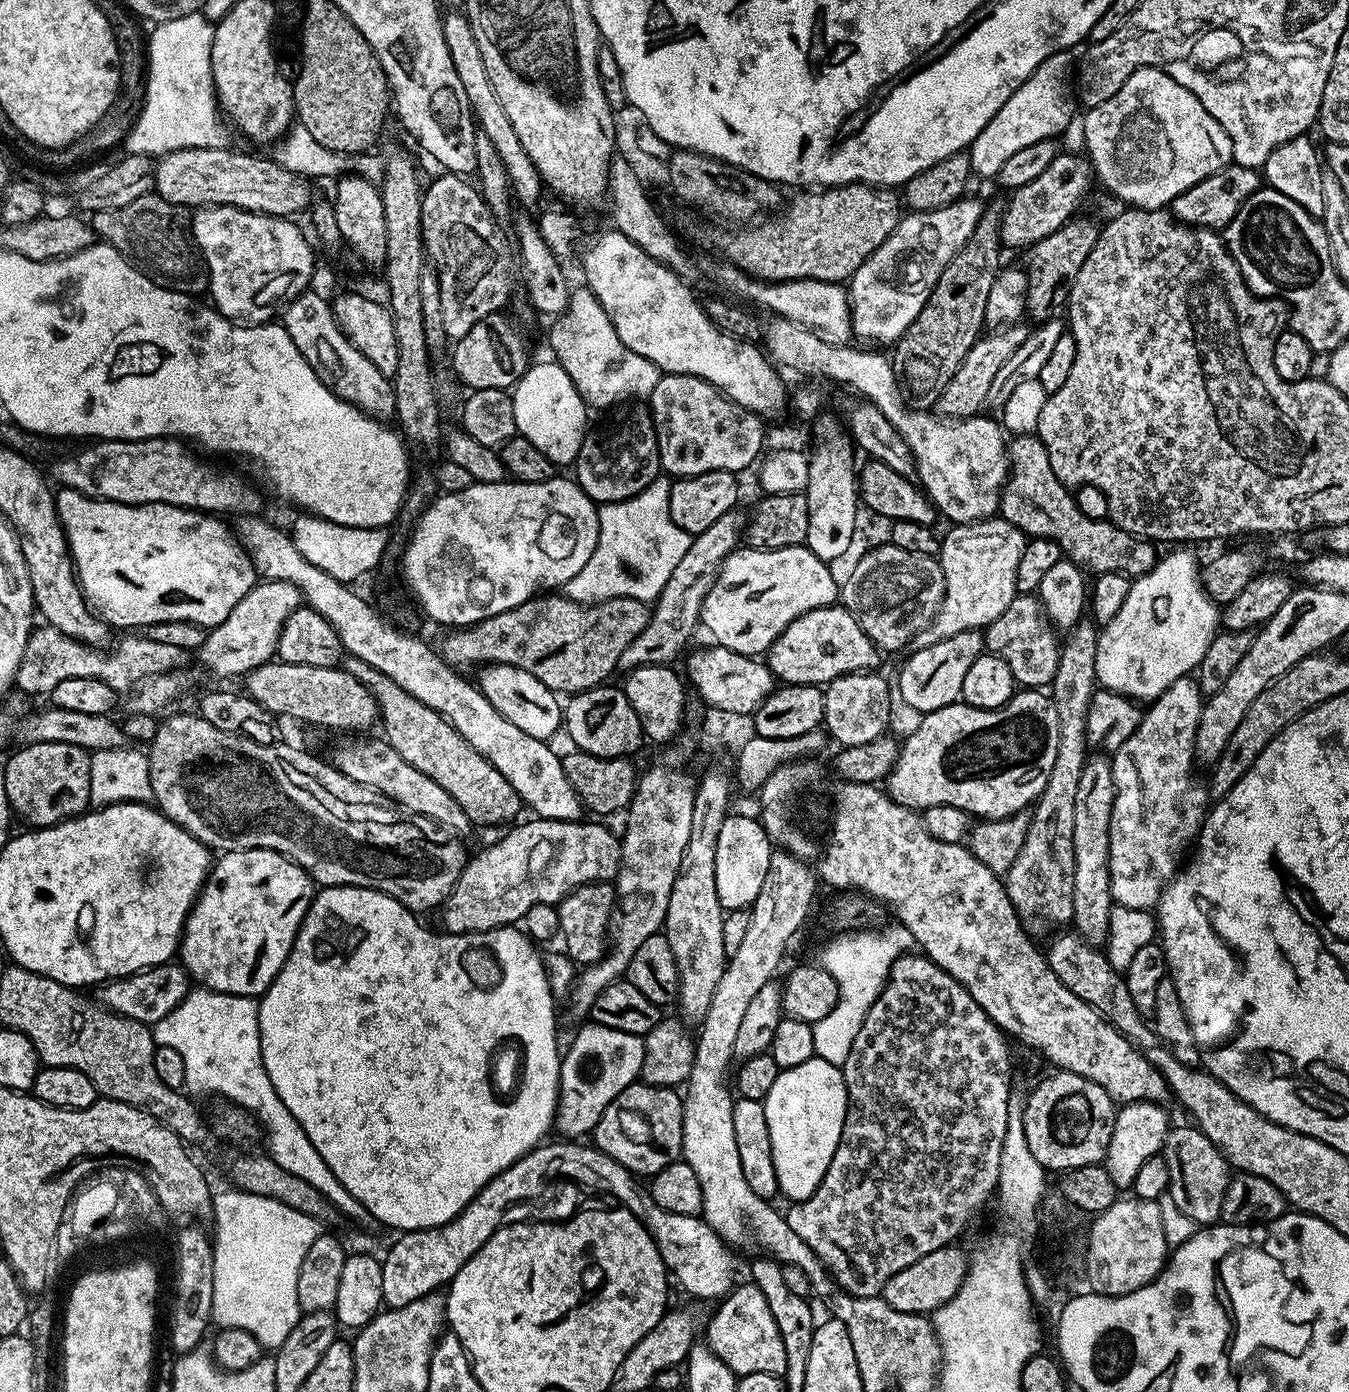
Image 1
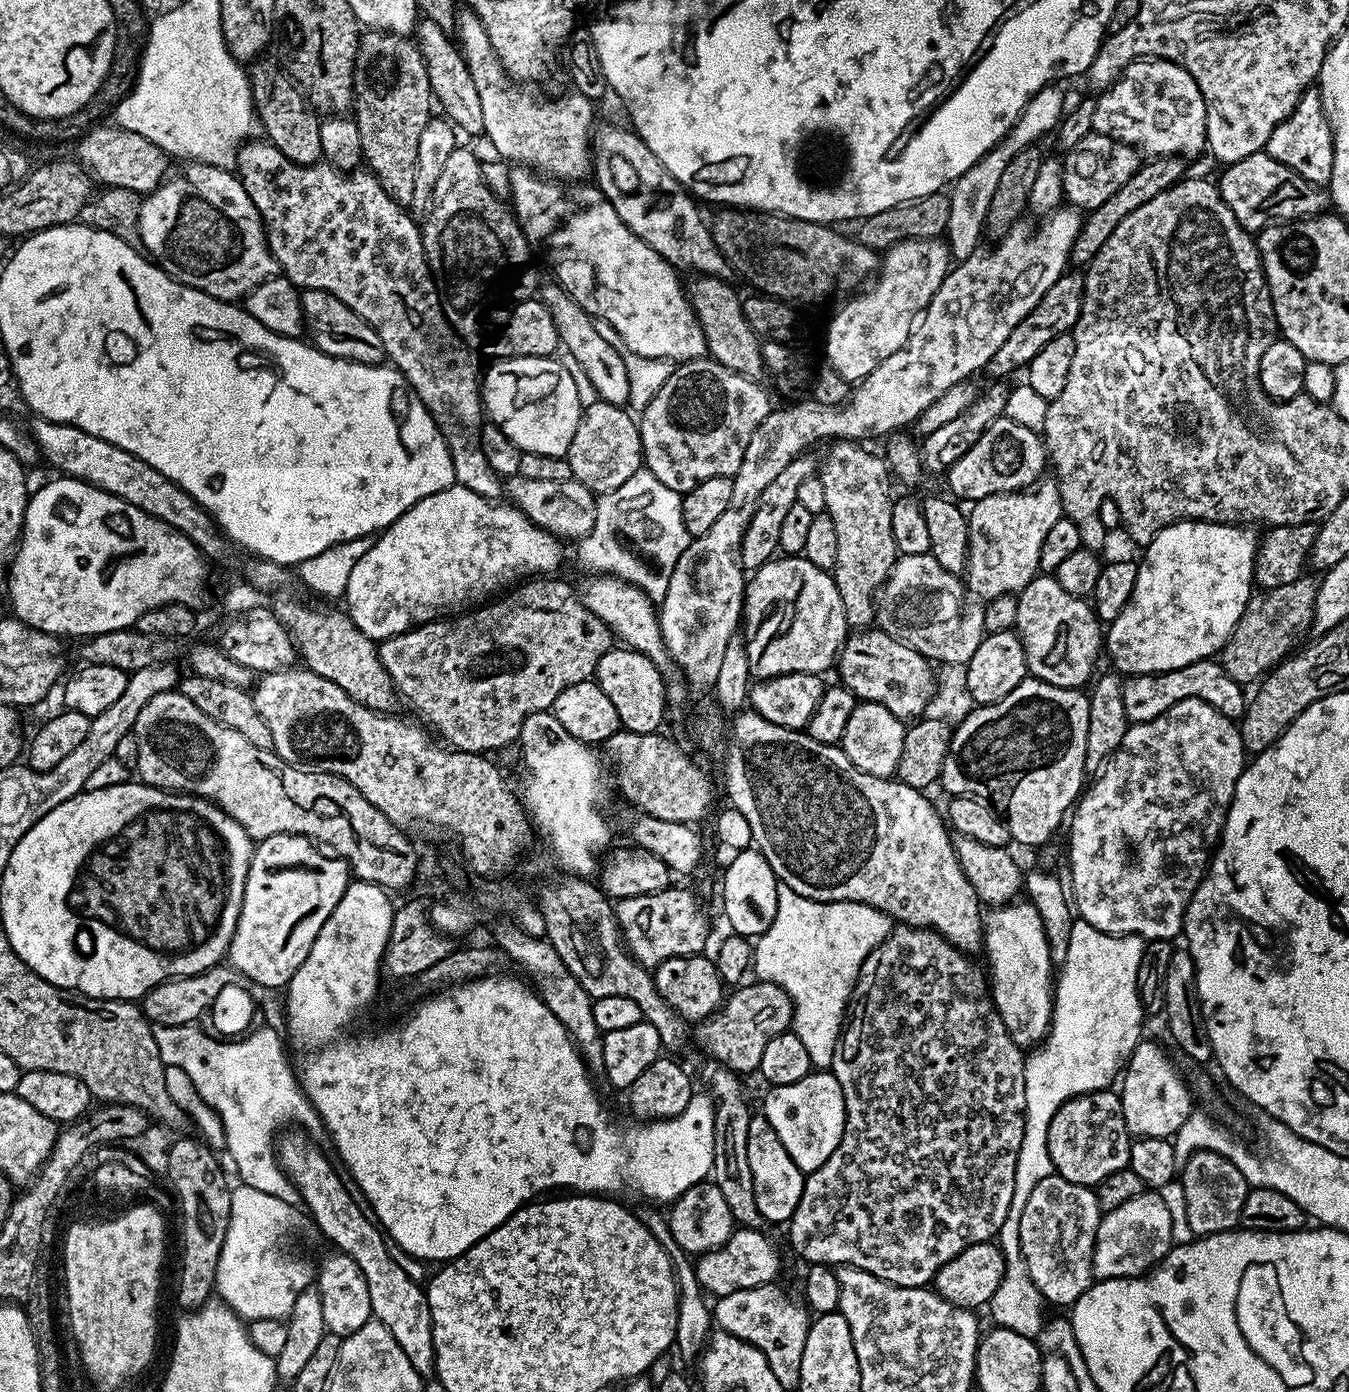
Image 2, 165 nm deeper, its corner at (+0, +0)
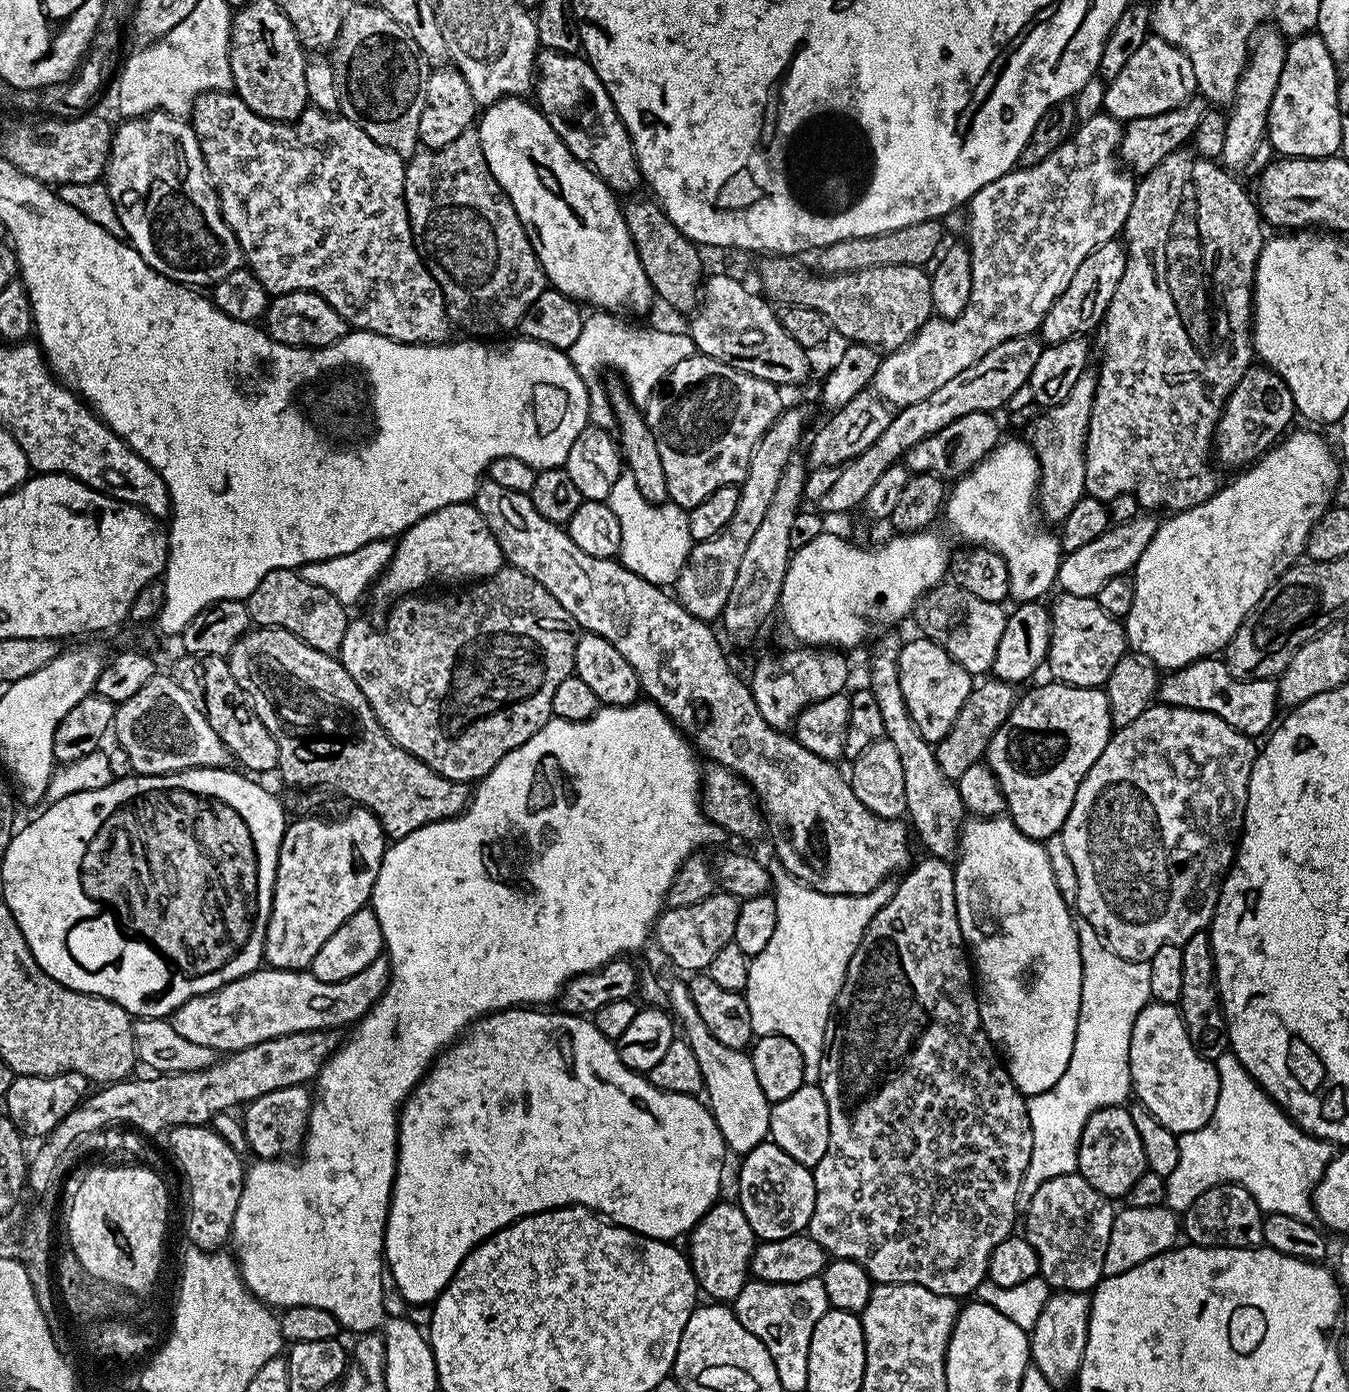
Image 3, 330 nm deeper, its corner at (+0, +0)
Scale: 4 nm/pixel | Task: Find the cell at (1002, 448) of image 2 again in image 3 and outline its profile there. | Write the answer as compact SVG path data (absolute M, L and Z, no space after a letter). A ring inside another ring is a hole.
M991 412L965 414L950 422L950 426L922 438L922 442L918 442L905 453L903 463L909 473L930 472L945 482L955 482L971 472L977 464L981 464L985 456L990 455L997 444L1001 443L1002 435L1000 436L1000 428L996 425L996 418Z

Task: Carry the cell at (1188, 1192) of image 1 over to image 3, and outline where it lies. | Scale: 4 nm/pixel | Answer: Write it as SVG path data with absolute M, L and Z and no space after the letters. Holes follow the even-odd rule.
M1222 1183L1199 1194L1182 1214L1187 1243L1198 1248L1259 1248L1264 1244L1264 1216L1240 1184Z

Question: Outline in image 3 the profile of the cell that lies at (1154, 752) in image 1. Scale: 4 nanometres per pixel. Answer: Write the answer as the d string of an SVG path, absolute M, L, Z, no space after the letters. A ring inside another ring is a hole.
M1156 702L1145 712L1138 714L1138 718L1130 722L1130 726L1115 729L1098 762L1090 766L1086 778L1078 786L1078 794L1074 794L1074 806L1070 806L1070 814L1064 823L1062 835L1066 854L1070 854L1074 889L1076 888L1075 911L1080 918L1091 924L1108 945L1108 949L1118 954L1118 958L1150 961L1154 954L1158 954L1160 947L1167 944L1182 946L1190 938L1190 934L1198 934L1211 925L1212 915L1220 897L1220 885L1226 873L1233 867L1240 833L1244 830L1244 807L1248 801L1250 774L1258 751L1257 745L1252 744L1255 743L1249 737L1234 730L1214 714Z

